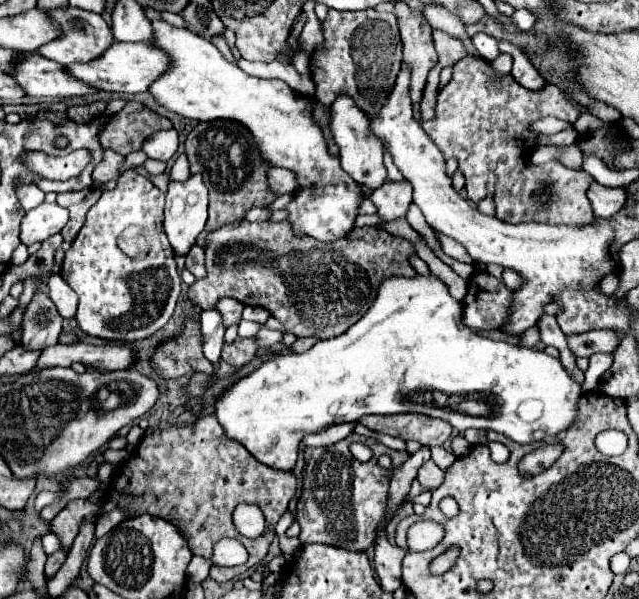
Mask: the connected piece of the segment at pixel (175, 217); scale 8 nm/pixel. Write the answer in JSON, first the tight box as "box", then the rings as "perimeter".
{"box":[164,174,208,254],"perimeter":[[[192,174],[184,182],[170,180],[168,192],[166,192],[166,208],[164,208],[164,230],[176,254],[184,254],[186,250],[190,250],[198,234],[204,230],[204,224],[208,218],[206,208],[208,208],[208,188],[204,186],[200,174]]]}

